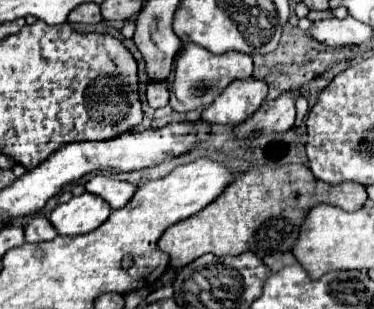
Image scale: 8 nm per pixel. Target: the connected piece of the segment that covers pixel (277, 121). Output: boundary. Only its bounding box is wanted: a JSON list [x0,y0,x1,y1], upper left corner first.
[235,90,301,136]

